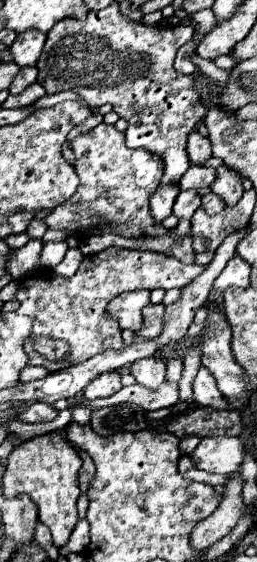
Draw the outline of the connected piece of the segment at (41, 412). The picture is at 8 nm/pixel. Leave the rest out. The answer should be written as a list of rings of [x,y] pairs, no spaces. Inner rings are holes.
[[[32,403],[28,409],[24,409],[18,419],[24,423],[44,423],[44,421],[52,421],[58,415],[58,411],[52,405],[40,405],[40,403]]]

